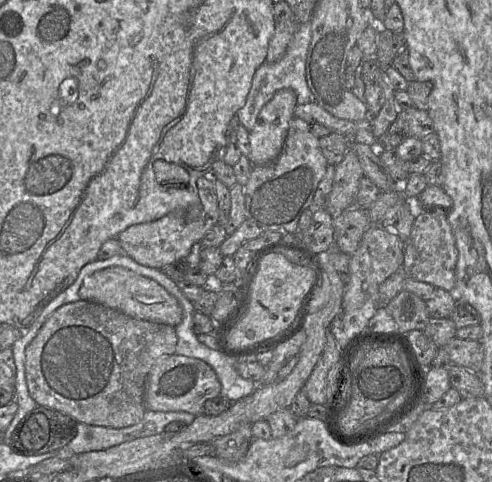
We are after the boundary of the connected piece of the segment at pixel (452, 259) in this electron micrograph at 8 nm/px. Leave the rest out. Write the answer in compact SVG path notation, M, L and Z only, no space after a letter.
M432 211L415 212L410 236L405 241L402 272L405 277L454 293L458 250L447 214L446 212Z

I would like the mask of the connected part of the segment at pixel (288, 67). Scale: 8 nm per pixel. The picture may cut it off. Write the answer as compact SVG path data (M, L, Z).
M309 22L300 24L292 40L287 46L284 56L277 62L265 62L255 71L245 104L236 112L240 124L250 131L256 123L257 116L262 107L272 99L280 89L292 89L297 96L298 104L315 102L306 81L306 58L311 42L311 25Z

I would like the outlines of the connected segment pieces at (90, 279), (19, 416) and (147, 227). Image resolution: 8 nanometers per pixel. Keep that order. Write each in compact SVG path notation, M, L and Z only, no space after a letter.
M112 266L87 275L79 290L80 300L86 300L117 310L129 317L173 327L182 321L178 300L155 280L121 266Z
M25 350L18 351L15 367L16 367L16 380L14 390L14 400L16 401L18 408L10 422L9 426L3 433L3 442L7 445L10 444L10 437L20 423L20 421L32 410L34 410L38 404L31 397L26 376L25 376Z
M201 176L197 179L199 205L193 205L186 212L172 212L157 220L131 225L118 234L124 254L137 263L160 269L186 257L194 243L200 242L204 235L218 222L218 206L214 189L215 178Z

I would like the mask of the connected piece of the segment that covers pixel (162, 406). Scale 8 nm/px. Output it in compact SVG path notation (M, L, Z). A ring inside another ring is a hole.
M172 354L160 358L148 373L145 405L152 411L185 411L193 415L203 413L206 400L220 395L221 384L215 371L204 361Z

